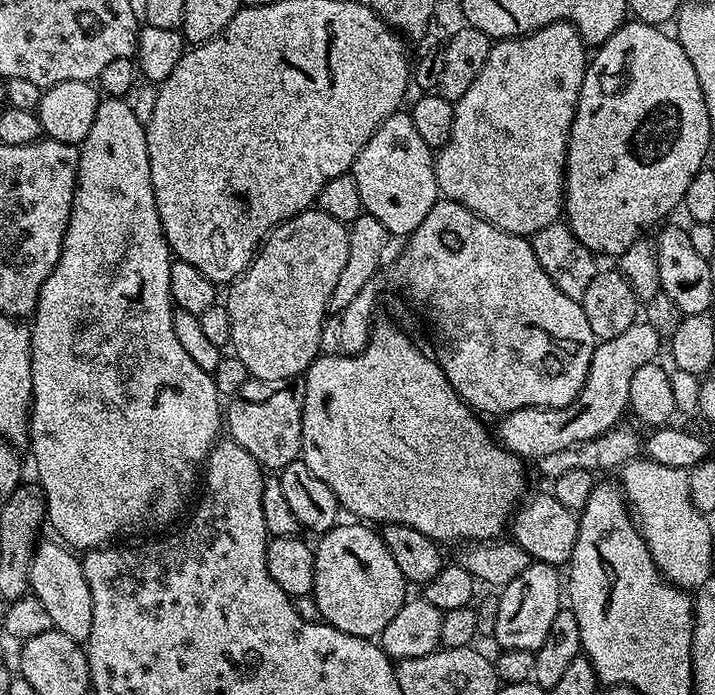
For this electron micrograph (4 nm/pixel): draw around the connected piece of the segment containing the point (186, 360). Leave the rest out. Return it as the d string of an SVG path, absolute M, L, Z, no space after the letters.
M104 98L101 99L98 106L98 114L94 116L94 126L90 126L90 134L86 134L84 143L79 145L80 161L78 162L78 170L76 171L76 190L72 194L72 213L70 214L70 222L68 229L64 235L62 242L62 250L58 262L54 266L54 270L50 274L50 278L46 278L46 282L40 291L40 297L36 303L36 311L34 319L30 324L30 335L32 338L32 407L30 409L30 453L32 452L32 460L36 463L36 476L38 487L44 491L44 507L46 509L46 520L52 528L57 532L59 539L63 541L69 549L72 550L91 550L94 548L102 548L113 543L115 536L120 536L123 532L148 532L151 528L164 528L180 511L184 508L184 503L192 496L192 487L197 487L198 477L202 472L202 465L207 461L208 452L216 443L222 432L222 397L216 391L216 384L212 380L211 375L202 371L197 364L190 358L190 354L186 354L186 350L182 346L182 342L178 342L178 334L174 332L174 318L172 317L174 305L172 295L170 294L170 266L174 259L172 249L168 247L164 231L162 230L162 222L158 214L158 206L154 198L154 186L150 178L150 158L148 157L148 143L146 142L146 124L138 120L138 114L135 107L127 99L124 98Z

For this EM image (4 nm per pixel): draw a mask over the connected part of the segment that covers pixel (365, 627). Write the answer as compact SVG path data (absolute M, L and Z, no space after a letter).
M345 522L337 523L336 527L331 528L329 532L323 533L319 537L320 541L315 541L314 551L316 557L314 558L314 586L312 587L312 596L318 602L318 610L320 611L320 618L323 623L334 626L338 630L342 630L346 634L354 634L355 636L362 636L365 638L379 637L380 632L390 623L390 618L394 618L394 614L398 614L398 610L406 599L406 581L402 570L398 570L398 565L394 563L394 558L390 558L390 550L386 550L384 540L381 538L379 531L375 527L369 526L364 522L352 522L356 524L344 524Z

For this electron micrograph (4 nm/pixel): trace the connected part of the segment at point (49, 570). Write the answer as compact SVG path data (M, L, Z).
M41 543L33 554L30 566L30 592L39 598L42 606L46 606L46 614L50 614L55 631L87 642L90 638L90 626L94 622L94 606L84 566L81 557L75 551L69 550L63 543L55 543Z

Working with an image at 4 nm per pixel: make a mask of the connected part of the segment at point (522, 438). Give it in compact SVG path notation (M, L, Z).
M637 322L630 326L630 330L625 330L623 334L618 334L618 338L599 341L592 355L590 370L586 376L586 382L574 398L565 408L523 408L508 413L499 421L500 432L498 439L503 444L504 449L513 452L515 456L523 458L528 462L537 462L546 454L557 453L558 450L566 450L577 444L590 442L600 435L615 429L621 423L620 420L629 411L628 399L630 398L630 381L634 378L634 370L639 370L642 366L653 363L660 352L662 337L647 322Z

